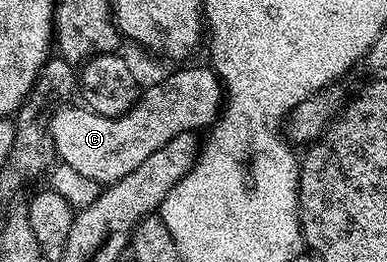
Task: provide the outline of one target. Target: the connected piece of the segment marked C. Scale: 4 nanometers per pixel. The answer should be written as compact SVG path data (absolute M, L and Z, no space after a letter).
M207 65L187 66L176 68L173 74L154 83L137 97L127 112L113 118L96 114L80 104L61 108L52 118L56 158L86 176L86 180L111 184L122 180L122 176L130 176L146 156L163 148L166 140L174 140L174 136L182 136L182 132L200 132L211 127L226 102L224 84Z

